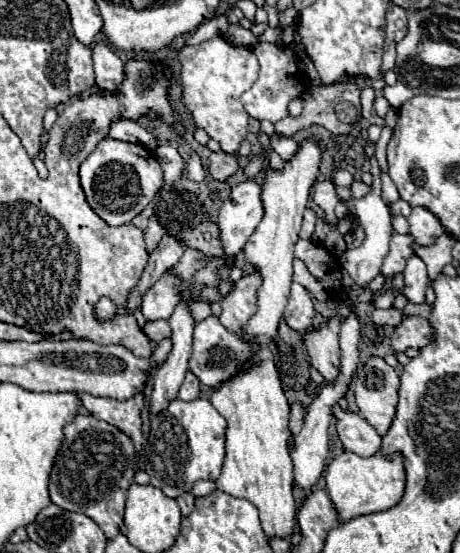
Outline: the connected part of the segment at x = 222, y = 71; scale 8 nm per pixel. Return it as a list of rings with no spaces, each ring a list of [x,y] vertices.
[[[214,36],[196,46],[184,46],[178,52],[180,60],[180,82],[182,82],[182,104],[190,110],[192,120],[210,138],[214,138],[222,152],[236,154],[240,142],[248,134],[246,110],[240,104],[242,92],[258,78],[258,58],[250,48],[234,46],[222,36]]]

